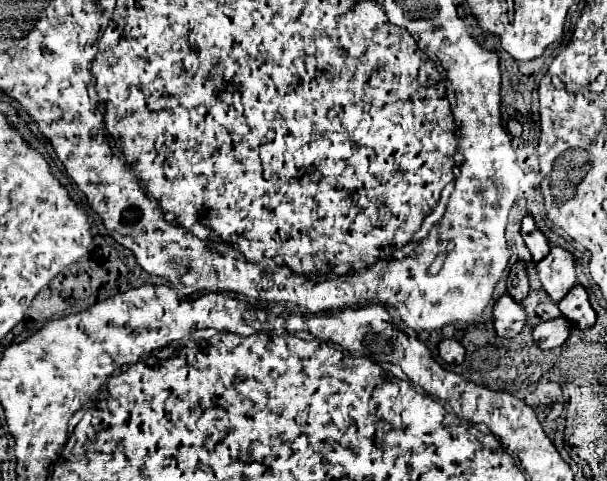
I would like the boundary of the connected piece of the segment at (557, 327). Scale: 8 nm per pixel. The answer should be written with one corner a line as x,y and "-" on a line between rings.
560,316
560,318
554,318
554,320
538,324
532,330
532,336
534,336
534,340
536,340
536,344
540,348
550,350
550,348
560,346
572,332
574,332
574,324
568,318

